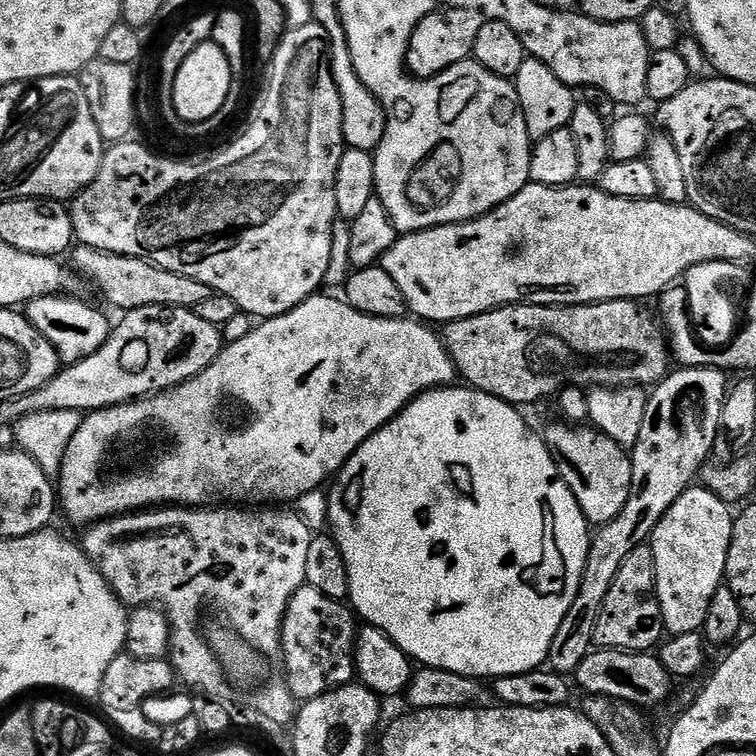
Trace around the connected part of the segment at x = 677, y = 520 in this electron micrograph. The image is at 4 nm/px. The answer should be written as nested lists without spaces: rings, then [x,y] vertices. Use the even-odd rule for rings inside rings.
[[[703,486],[687,488],[666,510],[652,531],[650,543],[656,571],[656,597],[664,627],[673,636],[700,632],[714,590],[725,583],[726,558],[732,541],[734,512],[722,498]]]

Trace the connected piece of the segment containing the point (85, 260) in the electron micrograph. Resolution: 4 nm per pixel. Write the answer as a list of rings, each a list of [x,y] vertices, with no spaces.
[[[80,244],[70,252],[70,264],[85,281],[88,280],[104,295],[108,304],[119,310],[131,310],[142,306],[166,306],[167,308],[195,309],[198,302],[212,296],[212,289],[202,282],[194,282],[194,278],[186,278],[182,274],[174,274],[170,270],[162,270],[148,260],[139,260],[129,256],[119,256],[113,252],[94,250],[90,246]]]

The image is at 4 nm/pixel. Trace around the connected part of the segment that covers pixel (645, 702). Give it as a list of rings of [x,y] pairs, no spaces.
[[[593,649],[582,660],[582,665],[574,673],[574,680],[586,690],[587,695],[610,696],[616,700],[647,708],[662,703],[670,694],[673,677],[662,666],[660,659],[653,653],[634,653],[612,649]]]

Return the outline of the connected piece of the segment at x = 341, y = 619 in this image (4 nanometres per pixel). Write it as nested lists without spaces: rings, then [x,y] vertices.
[[[303,584],[301,588],[290,599],[284,611],[284,620],[280,623],[280,649],[284,652],[284,681],[290,686],[292,697],[298,702],[305,700],[313,700],[322,694],[326,694],[335,688],[341,688],[347,684],[353,683],[357,679],[356,675],[356,633],[358,631],[358,620],[354,615],[353,609],[347,603],[335,600],[334,598],[326,598],[326,594],[321,594],[319,590],[314,590],[314,586]]]

